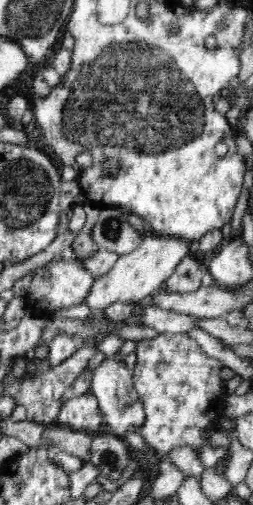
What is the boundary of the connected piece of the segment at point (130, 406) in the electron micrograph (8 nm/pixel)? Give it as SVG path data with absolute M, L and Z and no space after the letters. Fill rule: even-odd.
M109 355L105 362L93 370L92 387L90 391L97 397L100 411L104 415L104 422L112 434L128 441L134 440L135 432L143 426L145 411L143 401L140 400L135 390L132 372L125 368L125 360L121 362L115 355Z

